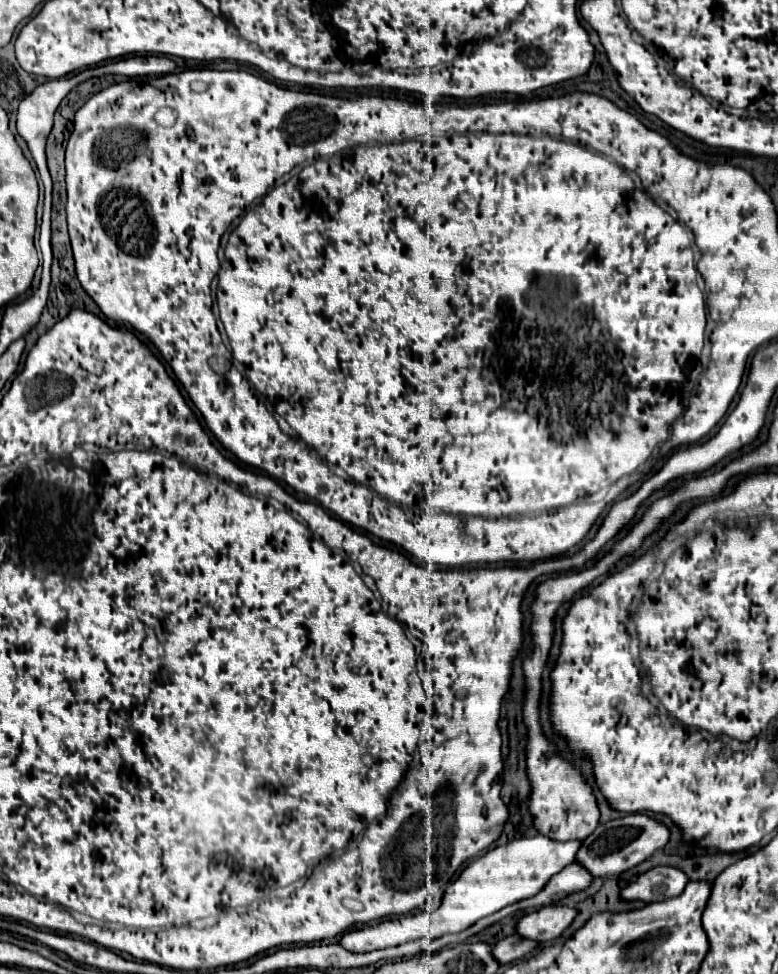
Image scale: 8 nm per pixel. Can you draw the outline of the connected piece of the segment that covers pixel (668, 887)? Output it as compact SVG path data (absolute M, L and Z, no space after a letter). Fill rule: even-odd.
M655 866L633 880L621 896L625 900L641 900L641 902L655 902L667 900L681 894L687 886L689 878L685 872L673 866Z

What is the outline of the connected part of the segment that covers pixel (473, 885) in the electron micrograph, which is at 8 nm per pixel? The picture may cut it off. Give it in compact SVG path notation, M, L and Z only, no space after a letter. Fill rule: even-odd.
M547 836L521 838L497 846L487 854L483 854L481 858L473 860L461 872L461 876L445 890L441 906L435 908L433 912L419 912L413 916L383 920L379 924L361 930L351 930L341 938L341 946L353 952L371 952L371 950L401 946L403 942L411 942L411 940L421 940L421 938L435 940L445 934L463 932L469 926L473 926L477 920L541 892L555 874L559 874L565 866L575 862L579 848L581 848L581 840L561 842Z

